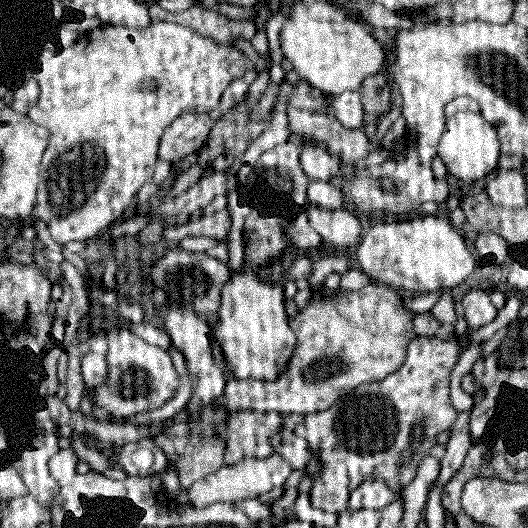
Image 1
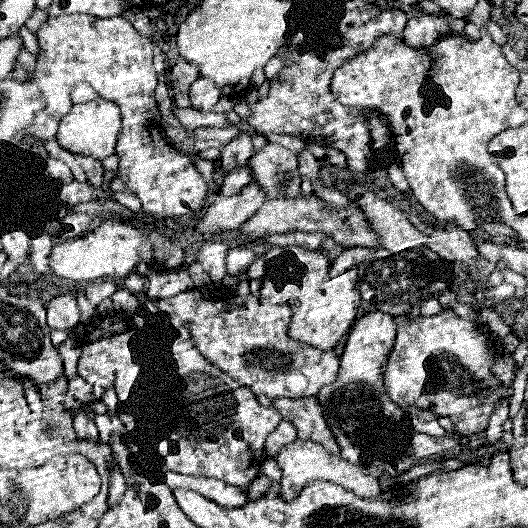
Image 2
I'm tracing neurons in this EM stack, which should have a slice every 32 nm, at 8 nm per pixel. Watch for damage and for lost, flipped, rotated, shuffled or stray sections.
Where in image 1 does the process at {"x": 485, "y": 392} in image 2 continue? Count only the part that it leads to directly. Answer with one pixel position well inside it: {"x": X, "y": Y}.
{"x": 139, "y": 378}

